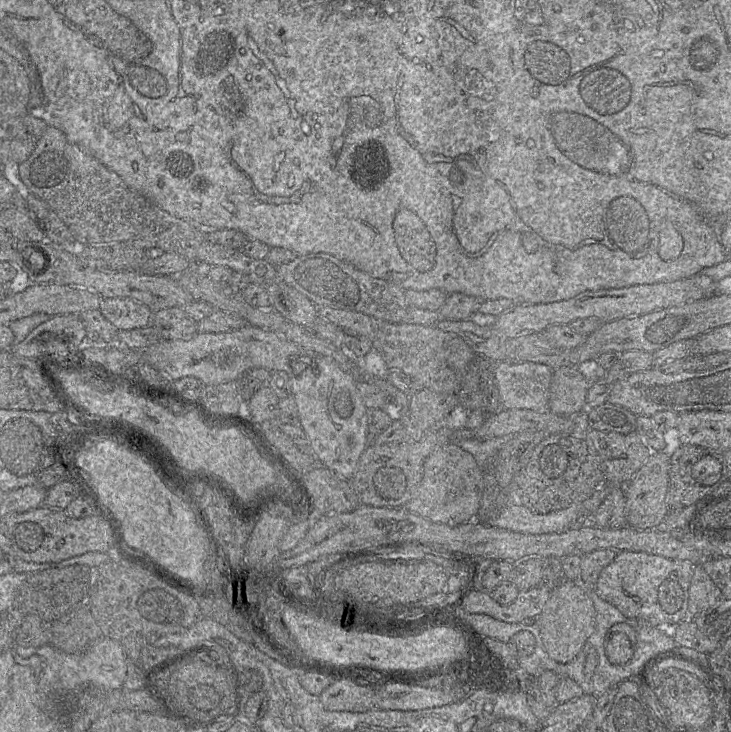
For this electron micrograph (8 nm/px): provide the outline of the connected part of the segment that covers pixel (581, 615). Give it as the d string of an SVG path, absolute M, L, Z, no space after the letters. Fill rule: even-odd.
M573 580L562 581L551 593L541 614L534 619L544 649L551 659L565 664L572 661L595 630L596 610L586 592Z

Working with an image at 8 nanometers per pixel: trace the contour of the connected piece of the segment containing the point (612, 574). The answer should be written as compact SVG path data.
M620 551L618 552L618 555L614 559L614 561L607 567L605 567L600 573L598 581L595 585L596 593L603 600L615 606L627 618L639 620L641 622L646 622L647 624L655 627L673 628L677 624L688 618L689 587L692 576L694 574L694 568L695 565L690 563L689 561L665 558L659 555L648 554L645 552Z

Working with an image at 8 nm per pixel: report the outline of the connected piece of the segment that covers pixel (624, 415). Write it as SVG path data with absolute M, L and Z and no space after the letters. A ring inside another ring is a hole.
M609 402L595 408L587 408L589 427L602 432L624 435L636 433L637 416L631 411Z

